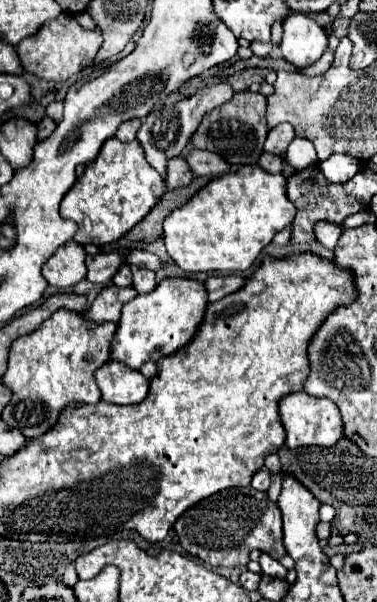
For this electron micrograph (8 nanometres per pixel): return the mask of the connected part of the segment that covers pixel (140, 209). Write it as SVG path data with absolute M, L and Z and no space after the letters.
M108 138L98 156L86 164L84 174L72 184L60 202L60 216L74 220L82 226L84 218L92 222L92 232L76 232L74 240L80 244L106 246L122 238L132 230L158 202L164 194L162 176L146 162L140 142L120 142L118 138Z

